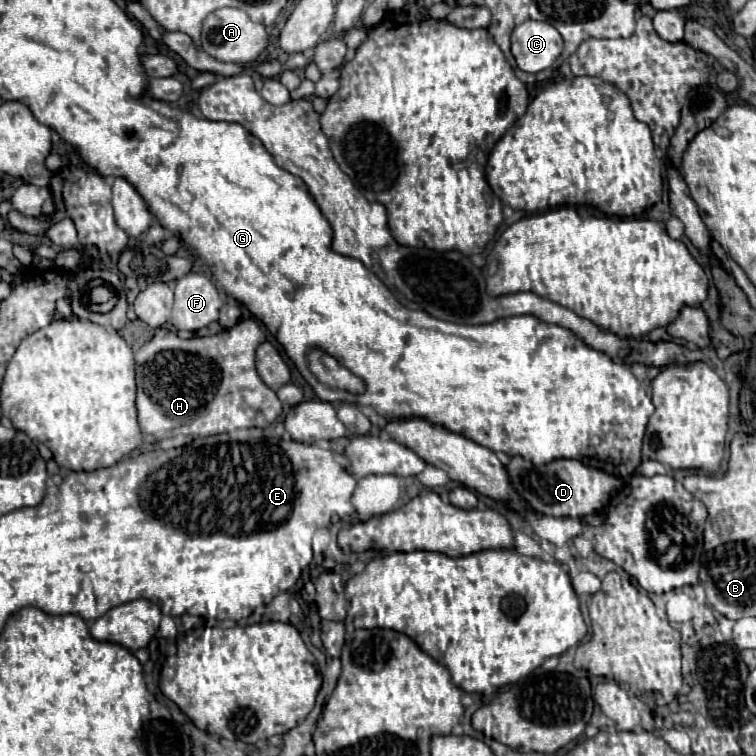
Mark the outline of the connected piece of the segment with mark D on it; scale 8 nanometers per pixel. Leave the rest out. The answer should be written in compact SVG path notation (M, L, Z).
M511 456L505 466L509 480L515 492L537 512L549 516L589 516L603 508L603 504L611 498L615 490L619 490L621 482L597 468L583 466L579 460L553 460L543 466L535 466L521 456Z

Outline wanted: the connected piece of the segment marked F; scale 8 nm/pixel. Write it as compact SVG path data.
M191 272L181 280L177 280L171 324L177 330L197 332L199 328L219 318L221 306L223 306L223 300L215 284L203 274Z

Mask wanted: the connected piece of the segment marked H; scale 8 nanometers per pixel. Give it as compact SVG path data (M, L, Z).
M241 320L229 330L207 338L179 338L177 332L159 328L155 336L135 352L137 364L137 412L143 434L169 438L173 434L221 434L237 428L265 428L277 420L283 406L275 392L263 384L255 370L255 350L265 340L263 330L255 320Z

